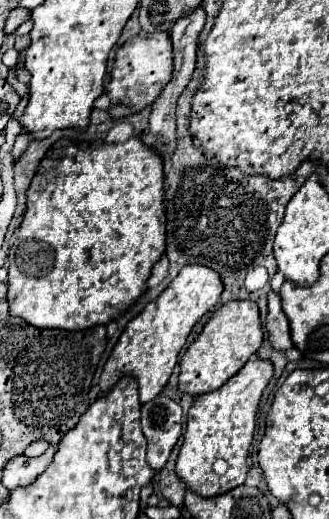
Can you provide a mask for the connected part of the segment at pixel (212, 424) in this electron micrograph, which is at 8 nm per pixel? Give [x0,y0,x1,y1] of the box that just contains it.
[176,360,274,498]

